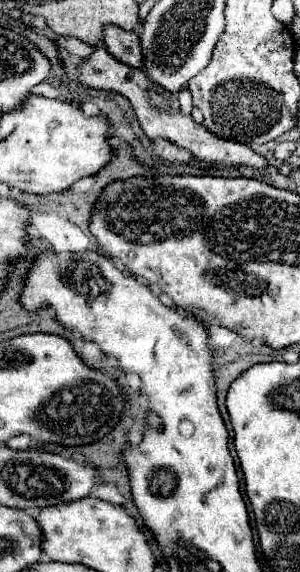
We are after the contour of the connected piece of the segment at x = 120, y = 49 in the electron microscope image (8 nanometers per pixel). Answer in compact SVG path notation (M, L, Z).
M107 26L105 46L107 46L107 52L119 62L139 70L143 68L143 54L141 54L141 42L137 32L127 32L119 26Z

